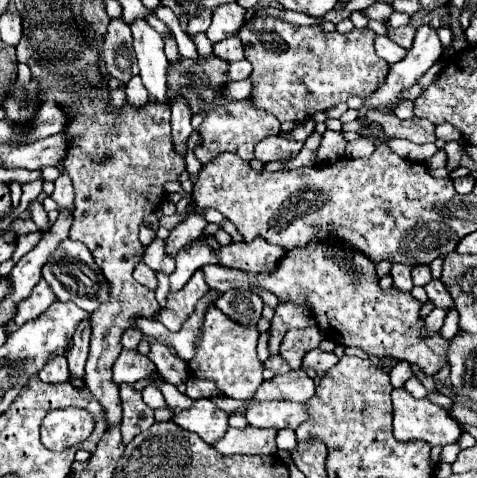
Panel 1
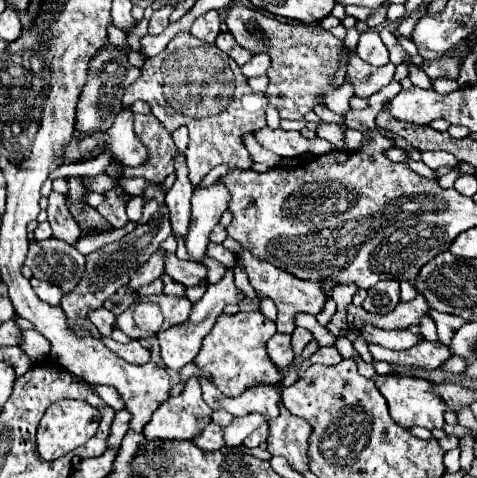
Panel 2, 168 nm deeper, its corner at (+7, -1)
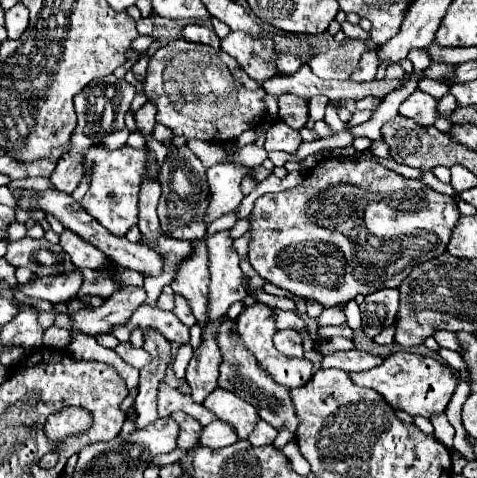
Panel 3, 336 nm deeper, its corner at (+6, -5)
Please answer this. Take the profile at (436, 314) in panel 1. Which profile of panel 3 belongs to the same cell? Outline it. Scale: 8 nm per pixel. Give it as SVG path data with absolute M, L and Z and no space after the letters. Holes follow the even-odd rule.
M348 301L348 305L346 305L346 319L348 319L348 325L354 331L362 331L362 321L360 321L360 313L358 313L358 303L356 301Z

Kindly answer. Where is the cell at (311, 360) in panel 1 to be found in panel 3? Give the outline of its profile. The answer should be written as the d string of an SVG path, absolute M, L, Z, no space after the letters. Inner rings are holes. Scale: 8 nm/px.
M336 351L322 359L322 367L338 367L344 371L368 371L372 367L382 365L382 357L374 357L364 351Z

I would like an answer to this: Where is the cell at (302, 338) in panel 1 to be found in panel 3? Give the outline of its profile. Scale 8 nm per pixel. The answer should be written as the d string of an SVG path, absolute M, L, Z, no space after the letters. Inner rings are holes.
M326 309L326 311L322 311L322 315L316 319L316 325L318 327L322 327L322 325L344 325L346 323L346 317L344 317L344 313L336 313L334 309L330 311L330 309Z

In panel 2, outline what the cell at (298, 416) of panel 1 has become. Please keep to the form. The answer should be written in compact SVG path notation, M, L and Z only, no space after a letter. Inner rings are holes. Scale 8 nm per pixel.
M251 413L245 417L237 417L231 425L223 427L223 439L227 447L237 447L243 443L243 439L253 433L261 423L265 423L267 419L261 417L259 413Z

